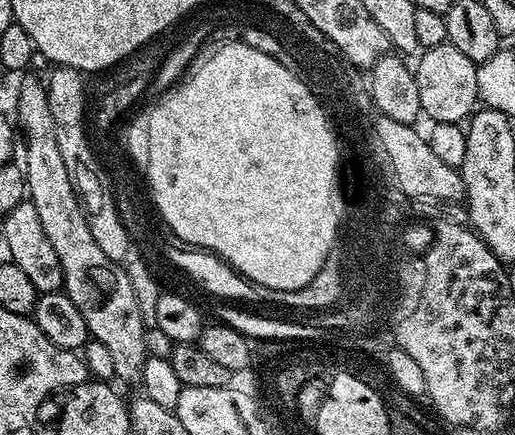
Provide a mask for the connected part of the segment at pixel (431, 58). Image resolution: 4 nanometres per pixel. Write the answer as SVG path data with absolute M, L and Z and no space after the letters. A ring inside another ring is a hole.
M447 44L424 50L419 58L420 63L415 63L414 73L423 117L432 122L463 123L478 106L477 63L472 62L470 56L458 52L458 48Z

